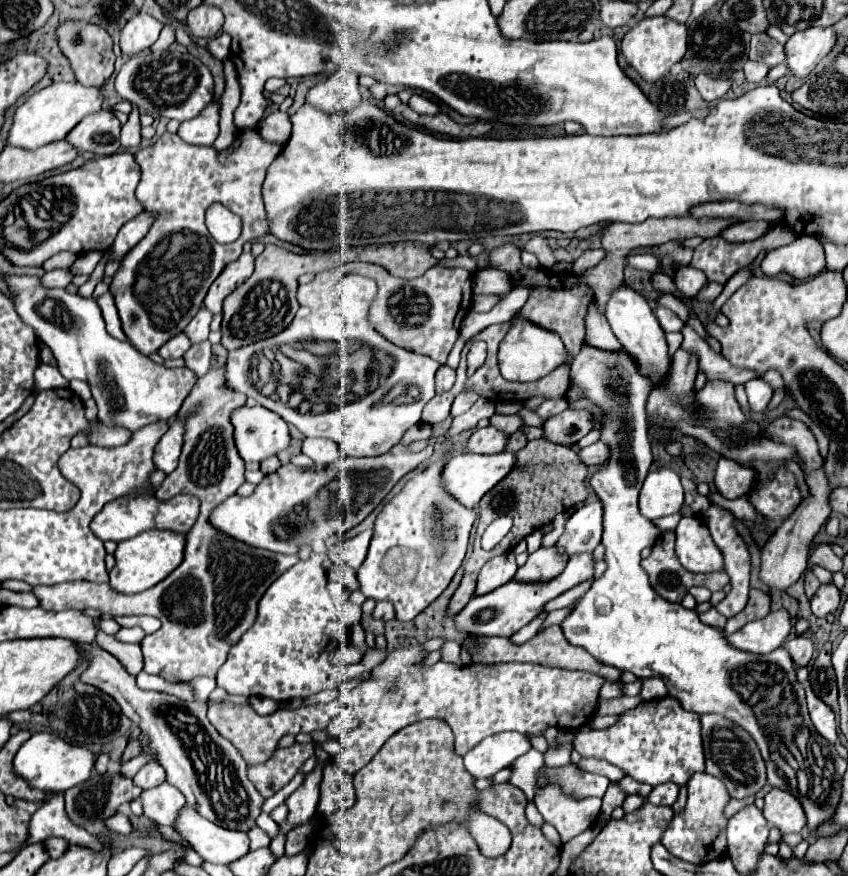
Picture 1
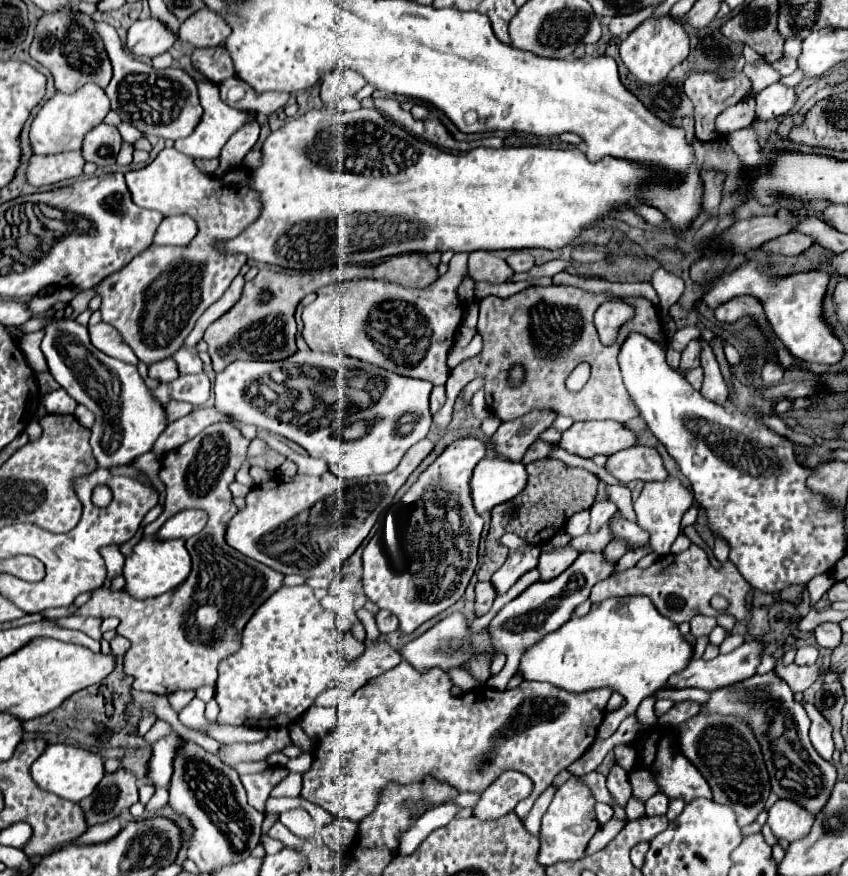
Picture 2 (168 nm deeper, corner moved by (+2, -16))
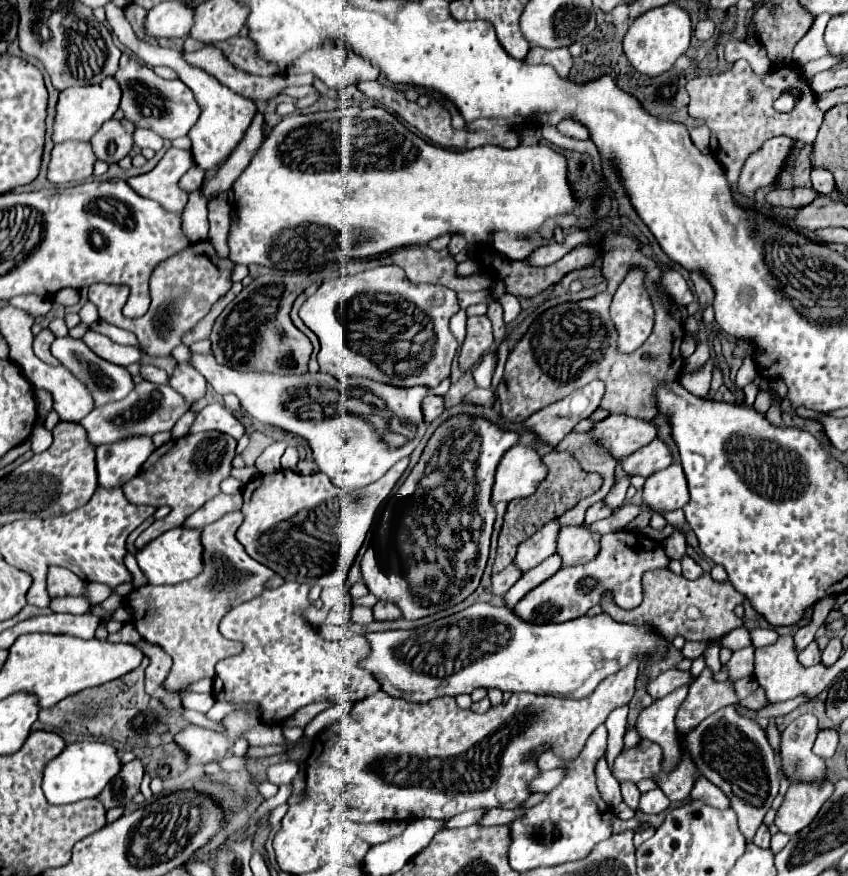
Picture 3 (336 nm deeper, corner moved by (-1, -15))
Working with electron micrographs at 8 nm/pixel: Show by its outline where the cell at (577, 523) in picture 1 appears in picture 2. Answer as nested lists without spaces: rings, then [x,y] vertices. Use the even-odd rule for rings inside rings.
[[[609,498],[603,500],[603,502],[595,502],[591,506],[591,526],[589,526],[589,532],[597,532],[615,512],[617,512],[617,506]]]

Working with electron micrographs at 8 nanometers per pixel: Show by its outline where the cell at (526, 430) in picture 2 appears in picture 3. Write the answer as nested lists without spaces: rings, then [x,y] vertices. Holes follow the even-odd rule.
[[[592,381],[586,387],[576,389],[568,397],[532,413],[522,425],[532,431],[536,439],[554,447],[572,431],[578,421],[586,419],[592,411],[596,411],[602,395],[604,383]]]

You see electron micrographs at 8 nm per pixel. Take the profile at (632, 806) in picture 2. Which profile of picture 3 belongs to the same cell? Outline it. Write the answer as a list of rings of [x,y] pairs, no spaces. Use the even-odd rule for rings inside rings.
[[[622,783],[622,797],[624,797],[624,803],[626,803],[630,809],[638,811],[640,791],[638,791],[638,787],[636,787],[634,783]]]

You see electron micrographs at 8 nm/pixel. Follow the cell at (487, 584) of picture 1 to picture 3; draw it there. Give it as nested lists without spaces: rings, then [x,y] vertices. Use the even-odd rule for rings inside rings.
[[[550,521],[538,533],[534,533],[528,541],[520,543],[516,557],[514,557],[514,565],[524,573],[524,571],[530,571],[532,567],[540,565],[550,555],[554,555],[558,531],[560,531],[558,523]]]

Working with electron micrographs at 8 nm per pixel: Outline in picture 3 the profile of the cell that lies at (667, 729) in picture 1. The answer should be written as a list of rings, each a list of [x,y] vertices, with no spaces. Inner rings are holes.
[[[696,775],[696,785],[690,791],[690,799],[704,801],[704,803],[718,807],[718,809],[726,809],[730,805],[728,797],[714,783],[708,783],[708,779],[704,779],[702,775]]]

